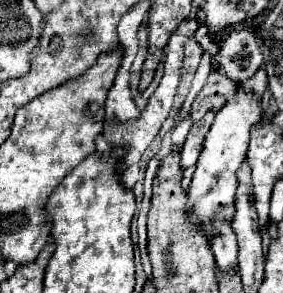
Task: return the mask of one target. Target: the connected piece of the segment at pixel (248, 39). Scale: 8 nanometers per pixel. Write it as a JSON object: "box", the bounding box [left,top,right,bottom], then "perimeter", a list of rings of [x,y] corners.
{"box":[219,30,263,84],"perimeter":[[[233,30],[219,48],[219,64],[237,84],[249,80],[263,64],[263,54],[251,30]]]}

